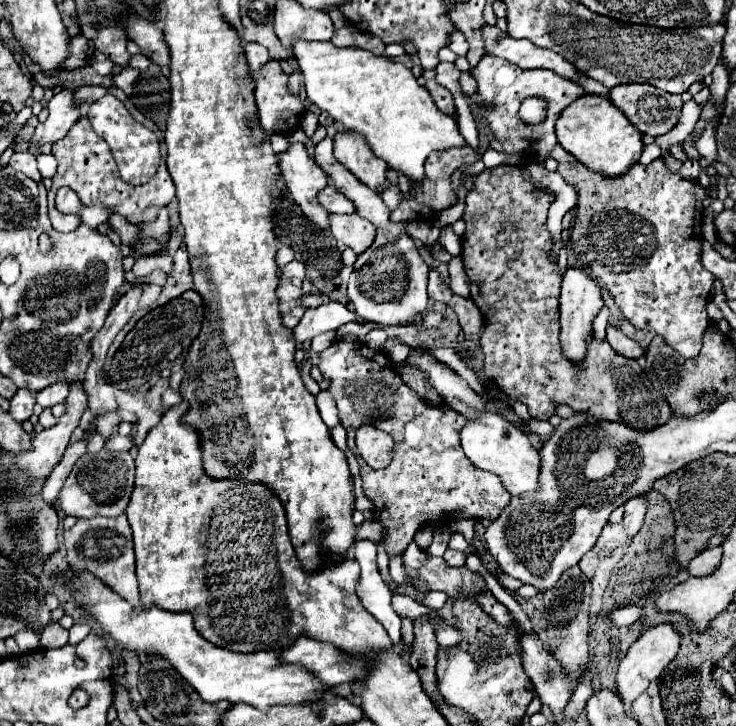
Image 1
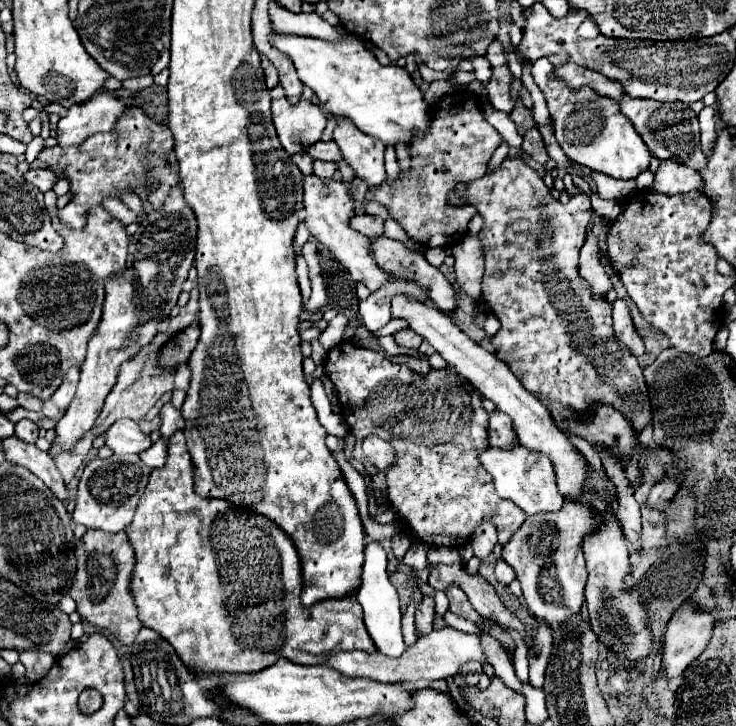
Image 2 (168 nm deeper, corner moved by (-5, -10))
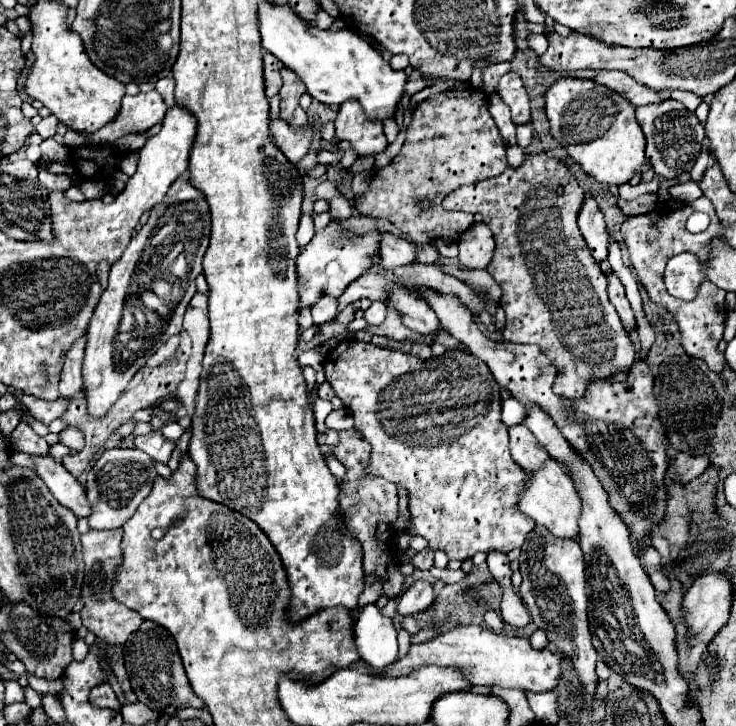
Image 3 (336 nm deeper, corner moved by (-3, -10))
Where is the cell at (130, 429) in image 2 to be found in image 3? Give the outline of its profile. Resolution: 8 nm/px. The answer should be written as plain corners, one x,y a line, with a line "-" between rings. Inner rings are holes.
154,431
154,433
148,433
144,437
136,437
136,447
142,449
144,453
148,453
154,461
160,461
160,463
168,463
176,443
166,439
160,431

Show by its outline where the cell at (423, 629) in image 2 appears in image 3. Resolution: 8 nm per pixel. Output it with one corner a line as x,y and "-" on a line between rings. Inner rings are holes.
416,581
406,593
402,593
400,603
398,603
398,613
400,615
412,615
416,611
424,611
432,605
434,601
434,587
430,581

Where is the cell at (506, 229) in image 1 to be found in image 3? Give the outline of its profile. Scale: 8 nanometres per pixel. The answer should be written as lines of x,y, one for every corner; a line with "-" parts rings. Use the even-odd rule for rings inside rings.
540,153
540,155
532,155
532,157
526,157
526,161
522,163
522,167
518,169
512,169
508,167
498,179
488,179
486,183
474,183
474,185
464,185
464,187
458,187
458,191
452,191
446,199
444,199
444,209
454,209
454,211
466,211
466,213
482,213
484,217
484,223
492,229
494,233
494,239
496,239
496,251
494,251
494,257
488,265
488,271
490,275
494,277
494,281
502,287
502,299
500,299
500,305
506,313
506,329
504,329
504,339
506,341
512,341
512,343
536,343
542,347
542,351
554,361
554,365
558,367
558,377
554,381
554,387
552,391
556,395
566,395
568,399
580,399
586,391
586,383
590,381
590,377
598,377
598,379
614,379
614,381
622,381
626,379
626,371
630,369
630,363
634,361
634,345
630,343
630,337
628,337
628,331
624,329
622,321
618,319
618,313
614,309
614,305
608,301
608,293
606,293
606,277
600,269
600,265
594,261
594,257
590,255
588,247
586,247
586,241
582,239
582,233
578,231
578,225
576,225
576,217
578,217
578,205
582,203
584,199
584,191
580,189
578,181
570,175
568,167
556,159
556,157
550,157
546,153

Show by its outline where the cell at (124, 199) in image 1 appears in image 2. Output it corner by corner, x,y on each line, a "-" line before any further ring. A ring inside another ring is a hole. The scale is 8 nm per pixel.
128,107
122,113
122,117
118,117
110,133
96,133
88,137
84,143
72,145
66,149
44,147
38,155
38,161
46,163
48,169
62,171
70,183
72,199
64,209
58,211
60,223
70,229
82,229
86,225
86,213
90,207
100,205
104,199
120,199
124,193
130,193
140,185
144,185
146,189
150,207
158,211
164,205
164,199
180,181
176,169
166,159
168,153
172,153
172,147
174,147
174,139
172,139
170,129
166,125
160,127
160,123
152,123
152,119
148,119
148,115
140,111
140,107
-
150,141
152,141
152,149
148,151
150,155
154,155
152,159
154,163
150,171
154,171
154,181
158,181
158,185
148,185
148,179
140,175
140,171
144,171
142,167
144,155
140,155
140,151
146,151

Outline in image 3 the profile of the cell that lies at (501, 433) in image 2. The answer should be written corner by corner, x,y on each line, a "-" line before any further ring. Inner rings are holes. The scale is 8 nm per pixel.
514,425
510,427
510,451
514,461
526,471
532,473
544,465
550,455
546,449
540,447
538,439
524,427
524,425

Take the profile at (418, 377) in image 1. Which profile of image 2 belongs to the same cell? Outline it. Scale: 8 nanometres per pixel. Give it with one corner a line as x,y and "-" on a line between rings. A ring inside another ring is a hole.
396,355
396,357
390,357
390,361
392,361
392,363
402,363
402,365
406,365
406,367
410,367
414,373
418,373
418,375
422,375
422,377
426,377
428,371
430,371
430,365
428,365
426,361
420,361
420,359
410,357
410,355

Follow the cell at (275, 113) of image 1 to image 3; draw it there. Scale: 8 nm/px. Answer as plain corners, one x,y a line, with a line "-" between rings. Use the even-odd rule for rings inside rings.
274,119
274,121
270,121
270,137
272,137
274,145
286,155
286,159
296,165
310,149
314,131
308,123
306,127
302,127
302,131
298,131
298,135
294,135
294,131
290,131
288,123
284,123
282,119

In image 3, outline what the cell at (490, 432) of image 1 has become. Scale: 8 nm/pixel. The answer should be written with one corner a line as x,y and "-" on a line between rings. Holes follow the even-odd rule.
548,459
542,465
542,469
534,471
534,475
530,475
530,483
518,503
518,509
522,509
528,517
532,517
540,527
546,527
554,537
580,539
578,517
582,511
582,503
576,493
574,481
570,479
570,475
564,473
562,465
558,465
554,459

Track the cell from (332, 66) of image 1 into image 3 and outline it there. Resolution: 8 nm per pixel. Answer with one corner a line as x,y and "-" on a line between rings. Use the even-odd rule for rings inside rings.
270,1
260,3
258,23
262,47
278,57
286,69
294,71
316,101
326,105
342,105
348,97
354,97
362,103
364,113
372,119
386,119
394,115
404,93
406,73
394,71
390,63
384,61
382,55
362,37
350,33
348,29
322,31
300,19
290,5
280,7

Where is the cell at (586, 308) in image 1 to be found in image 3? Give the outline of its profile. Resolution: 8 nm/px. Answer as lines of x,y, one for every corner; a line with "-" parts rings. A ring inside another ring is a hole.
592,191
584,193
584,201
578,213
578,227
584,235
590,253
594,259
606,259
608,257
608,231
604,215
596,203
596,197

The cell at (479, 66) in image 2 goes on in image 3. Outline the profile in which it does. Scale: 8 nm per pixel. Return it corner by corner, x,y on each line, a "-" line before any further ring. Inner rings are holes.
501,62
498,65
490,65
486,67
482,73
484,73
484,85
486,85
486,93
493,93
498,85
500,77
504,73
508,73
512,67
509,62

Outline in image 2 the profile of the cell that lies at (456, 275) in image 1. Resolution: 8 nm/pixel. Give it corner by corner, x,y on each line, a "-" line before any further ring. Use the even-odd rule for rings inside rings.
462,237
460,243
452,247
452,255
456,257
454,273
456,281
462,287
462,291
478,301
480,299
480,279
484,273
484,259
482,259
482,247
476,237

